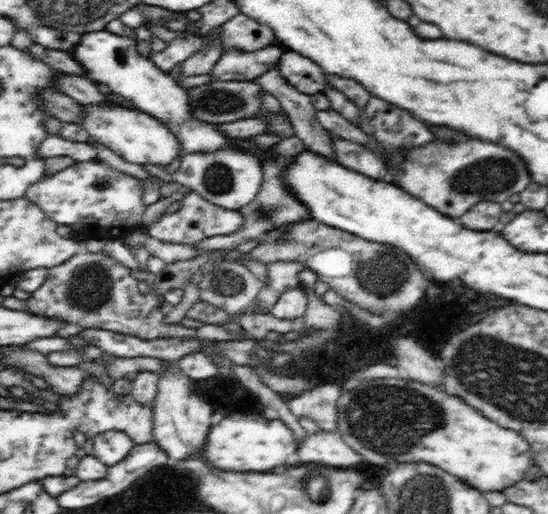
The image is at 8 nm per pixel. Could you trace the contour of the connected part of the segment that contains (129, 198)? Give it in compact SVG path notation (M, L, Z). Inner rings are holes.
M92 160L75 162L71 167L59 171L55 175L44 176L27 188L25 197L37 204L53 221L61 225L71 226L75 233L84 233L91 229L94 237L117 240L117 237L127 227L135 227L143 213L145 213L146 206L141 200L142 193L142 180L117 171L106 162Z

